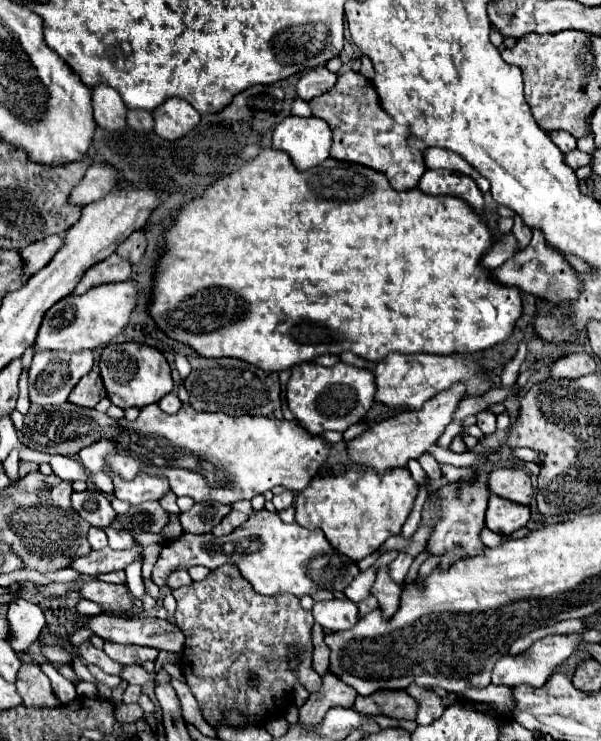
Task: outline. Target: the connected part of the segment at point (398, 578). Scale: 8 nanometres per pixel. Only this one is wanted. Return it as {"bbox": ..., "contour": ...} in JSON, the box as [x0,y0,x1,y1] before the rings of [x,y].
{"bbox":[389,554,413,584],"contour":[[[399,554],[399,556],[389,564],[391,578],[393,578],[397,584],[403,584],[405,574],[407,574],[407,570],[409,570],[411,562],[413,562],[413,556],[409,556],[409,554]]]}

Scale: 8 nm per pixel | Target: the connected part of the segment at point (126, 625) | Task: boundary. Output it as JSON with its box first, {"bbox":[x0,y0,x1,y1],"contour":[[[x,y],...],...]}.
{"bbox":[81,614,185,652],"contour":[[[97,614],[85,618],[81,626],[89,628],[93,634],[115,644],[139,644],[151,646],[167,652],[181,652],[185,646],[183,632],[159,618],[133,618],[133,616],[113,616]]]}

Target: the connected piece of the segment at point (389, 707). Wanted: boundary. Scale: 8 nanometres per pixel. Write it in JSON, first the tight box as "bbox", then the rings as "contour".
{"bbox":[357,692,417,720],"contour":[[[375,692],[373,696],[357,696],[357,712],[365,716],[389,716],[395,720],[415,720],[417,702],[405,692]]]}

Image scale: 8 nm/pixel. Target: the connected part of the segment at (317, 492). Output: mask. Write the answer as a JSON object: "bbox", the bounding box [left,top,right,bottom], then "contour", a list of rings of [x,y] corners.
{"bbox":[295,464,417,562],"contour":[[[351,464],[341,470],[319,472],[309,488],[299,492],[295,500],[295,522],[303,528],[321,528],[333,548],[357,562],[375,552],[389,536],[401,534],[415,496],[417,482],[409,470],[391,468],[379,476],[367,466]]]}

